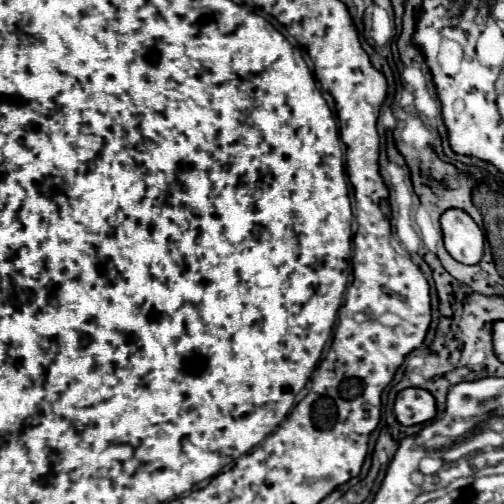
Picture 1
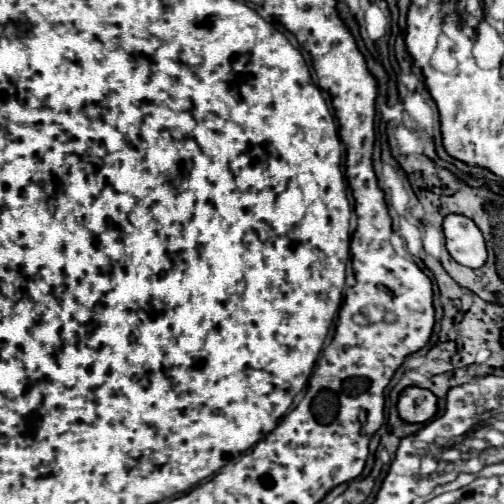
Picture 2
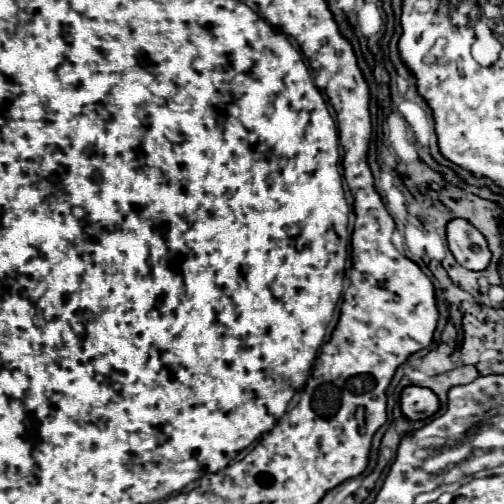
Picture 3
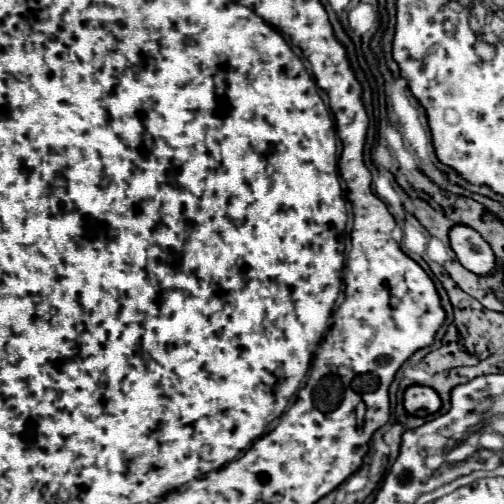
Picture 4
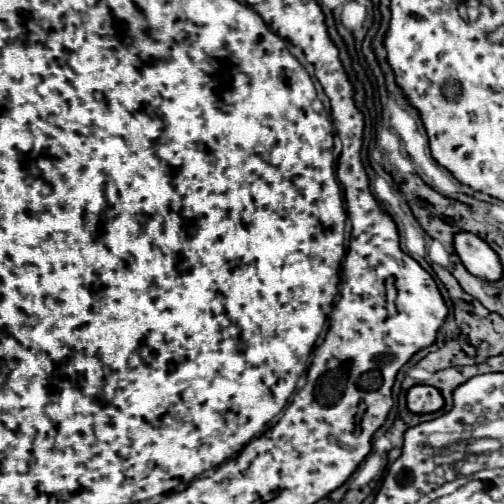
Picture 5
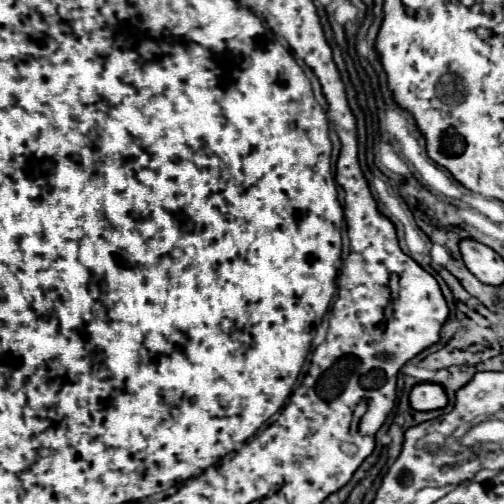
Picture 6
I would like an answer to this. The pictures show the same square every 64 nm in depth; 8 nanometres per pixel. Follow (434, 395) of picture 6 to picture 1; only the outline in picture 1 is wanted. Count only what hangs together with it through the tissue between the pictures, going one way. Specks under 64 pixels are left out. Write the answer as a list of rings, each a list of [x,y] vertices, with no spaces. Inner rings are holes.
[[[406,388],[398,394],[394,412],[396,412],[398,422],[404,426],[422,424],[436,416],[436,400],[428,390]]]

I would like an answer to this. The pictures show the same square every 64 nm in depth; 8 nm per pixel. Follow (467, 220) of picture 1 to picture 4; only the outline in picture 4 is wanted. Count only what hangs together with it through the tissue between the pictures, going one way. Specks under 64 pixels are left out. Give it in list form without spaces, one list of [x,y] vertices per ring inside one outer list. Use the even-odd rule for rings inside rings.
[[[454,226],[450,230],[450,244],[452,250],[456,252],[460,264],[478,274],[478,276],[488,276],[496,270],[496,256],[488,242],[472,228],[468,226]]]

